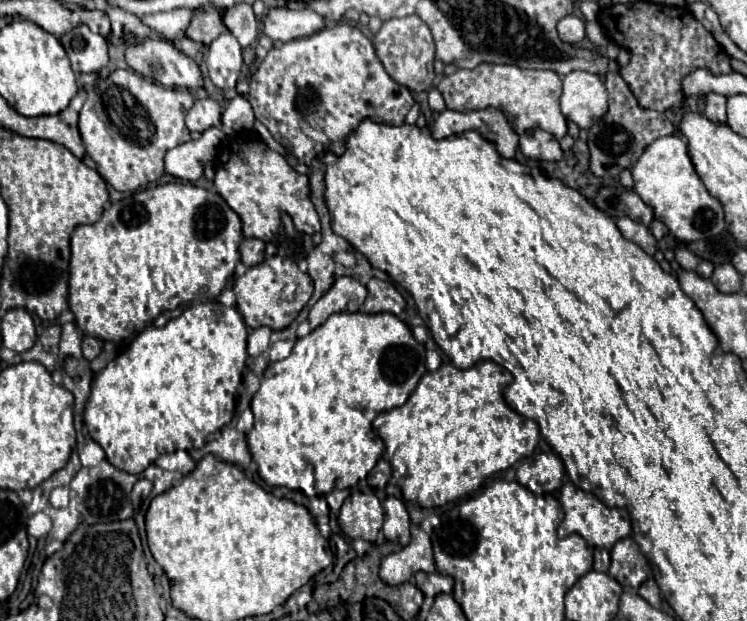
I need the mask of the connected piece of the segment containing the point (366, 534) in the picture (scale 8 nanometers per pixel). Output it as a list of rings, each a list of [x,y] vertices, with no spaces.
[[[352,492],[342,504],[338,522],[348,538],[364,538],[374,542],[382,530],[384,510],[374,494]]]

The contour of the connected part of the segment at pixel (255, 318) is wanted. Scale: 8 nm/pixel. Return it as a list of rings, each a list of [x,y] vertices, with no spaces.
[[[282,256],[266,258],[262,264],[248,268],[234,282],[236,308],[242,314],[246,326],[252,330],[260,326],[268,326],[270,330],[288,328],[296,320],[298,312],[306,306],[312,292],[314,292],[312,278],[304,274],[294,260]]]

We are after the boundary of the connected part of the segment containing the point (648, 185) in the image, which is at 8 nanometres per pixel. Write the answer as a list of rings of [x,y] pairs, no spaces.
[[[670,134],[654,140],[632,166],[632,178],[634,192],[654,210],[656,220],[664,222],[680,242],[712,238],[724,230],[722,206],[716,198],[710,196],[700,176],[696,174],[684,138]]]

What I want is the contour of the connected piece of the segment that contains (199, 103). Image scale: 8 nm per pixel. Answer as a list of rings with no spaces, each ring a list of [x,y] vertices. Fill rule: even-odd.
[[[204,98],[196,100],[192,110],[186,114],[186,126],[190,132],[204,132],[212,126],[220,126],[222,118],[222,108],[216,100]]]

